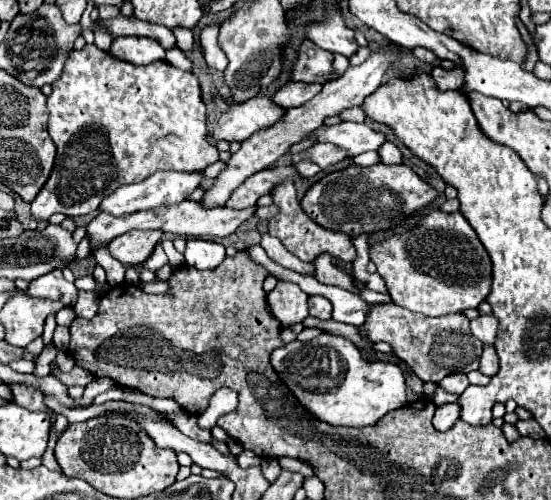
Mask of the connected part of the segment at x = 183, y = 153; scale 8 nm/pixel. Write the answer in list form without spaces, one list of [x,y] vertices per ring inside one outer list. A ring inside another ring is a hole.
[[[86,45],[80,51],[72,51],[64,71],[60,75],[58,81],[54,81],[54,91],[48,97],[48,133],[52,137],[52,141],[58,147],[58,155],[56,155],[56,163],[52,169],[50,179],[46,181],[46,185],[42,187],[42,191],[38,193],[38,197],[32,201],[32,215],[36,219],[50,219],[50,215],[54,213],[64,213],[66,217],[76,217],[76,215],[86,215],[90,211],[96,211],[102,203],[104,197],[108,197],[110,193],[114,193],[114,189],[118,189],[120,185],[126,183],[138,183],[146,177],[150,177],[152,173],[164,169],[164,171],[182,171],[182,173],[194,173],[194,171],[202,171],[204,167],[208,167],[210,163],[218,161],[218,151],[214,145],[208,143],[208,131],[206,131],[206,107],[200,99],[200,87],[198,87],[198,79],[194,73],[182,71],[172,67],[166,61],[156,61],[150,65],[132,65],[126,61],[118,61],[116,57],[110,57],[108,51],[98,49],[96,45]]]

